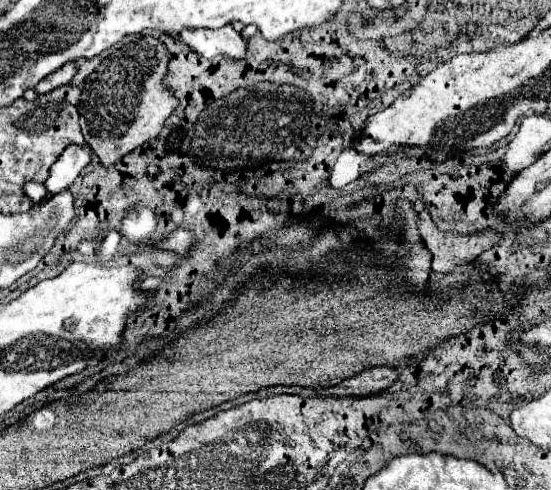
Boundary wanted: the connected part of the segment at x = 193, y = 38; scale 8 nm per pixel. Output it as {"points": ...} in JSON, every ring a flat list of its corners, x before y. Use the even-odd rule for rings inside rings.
{"points":[[226,24,218,30,184,30,178,34,178,40,184,40,204,58,214,58,216,54,244,58,246,54,246,40,232,28,232,24]]}

